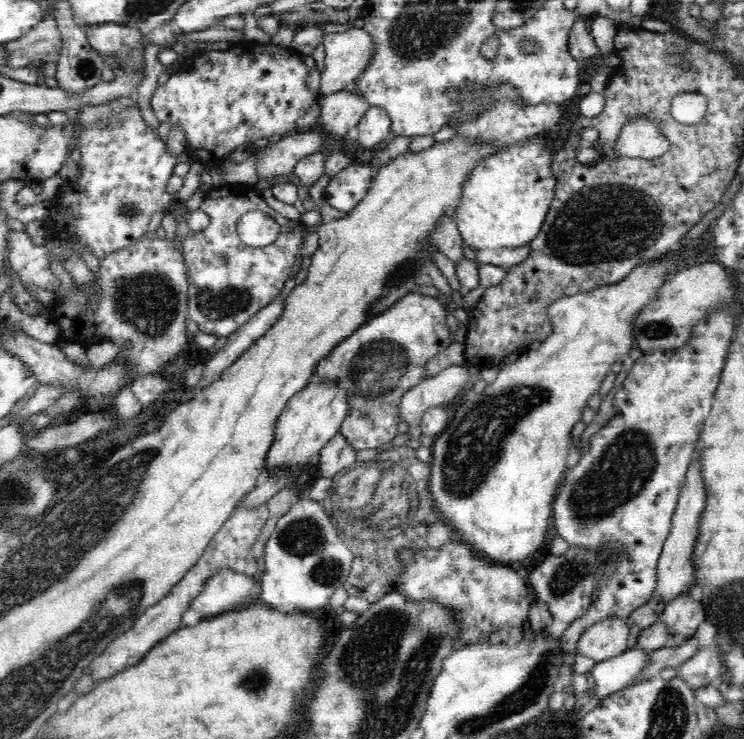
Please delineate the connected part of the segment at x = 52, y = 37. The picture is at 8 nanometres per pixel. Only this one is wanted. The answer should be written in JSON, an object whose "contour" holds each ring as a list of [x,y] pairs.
{"contour":[[[42,20],[40,24],[34,26],[34,30],[10,44],[6,44],[8,50],[8,66],[18,70],[18,68],[30,68],[34,62],[56,62],[62,56],[64,48],[64,38],[58,30],[58,24],[52,20]]]}

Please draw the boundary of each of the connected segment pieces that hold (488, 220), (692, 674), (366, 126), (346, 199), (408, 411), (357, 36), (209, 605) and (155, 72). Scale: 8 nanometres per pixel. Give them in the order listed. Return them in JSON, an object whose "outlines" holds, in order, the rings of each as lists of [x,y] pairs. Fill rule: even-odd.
{"outlines":[[[[540,136],[526,146],[510,146],[480,162],[468,176],[462,192],[462,202],[456,212],[456,222],[464,244],[472,252],[524,248],[540,234],[550,212],[556,178],[552,174],[550,150]]],[[[700,648],[690,660],[686,660],[678,672],[688,682],[692,690],[704,686],[708,682],[718,684],[724,676],[724,662],[716,648]]],[[[370,108],[368,114],[360,120],[358,130],[360,130],[358,144],[364,150],[372,150],[382,140],[386,140],[386,136],[392,132],[392,120],[390,120],[390,116],[388,116],[386,110],[382,110],[382,108]]],[[[348,164],[348,168],[344,168],[328,182],[328,188],[324,190],[324,202],[338,212],[352,212],[368,194],[372,186],[372,176],[374,168],[370,168],[368,164]]],[[[450,366],[440,370],[434,378],[410,388],[400,402],[400,418],[410,424],[410,440],[422,436],[422,416],[434,406],[448,406],[460,390],[470,388],[470,376],[466,366]]],[[[350,28],[348,32],[324,36],[324,48],[326,48],[326,70],[322,74],[322,86],[318,94],[320,98],[334,94],[338,90],[344,90],[344,88],[350,90],[352,86],[356,86],[356,80],[360,78],[360,74],[374,60],[378,44],[372,38],[372,34],[366,32],[364,28]]],[[[220,568],[218,572],[214,572],[210,578],[206,578],[202,590],[198,592],[198,596],[192,598],[190,602],[190,608],[194,610],[200,610],[204,618],[210,618],[210,616],[218,616],[218,614],[224,614],[224,612],[230,612],[234,608],[242,608],[240,602],[244,598],[250,598],[252,600],[252,588],[254,588],[254,582],[248,574],[238,574],[234,572],[232,568]]],[[[158,44],[158,46],[148,46],[146,52],[144,52],[144,58],[142,58],[142,66],[144,66],[144,80],[140,82],[138,86],[138,94],[136,94],[136,104],[142,112],[142,118],[146,122],[146,126],[154,132],[158,132],[158,118],[154,116],[152,108],[150,108],[150,98],[154,94],[154,90],[160,86],[160,82],[164,80],[164,72],[166,72],[166,66],[158,60],[158,54],[164,52],[164,50],[170,50],[172,46],[166,46],[166,44]]]]}

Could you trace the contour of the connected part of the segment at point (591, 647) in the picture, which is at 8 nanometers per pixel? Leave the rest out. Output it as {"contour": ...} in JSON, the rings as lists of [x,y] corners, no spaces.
{"contour":[[[604,618],[594,622],[594,626],[586,628],[580,642],[578,654],[590,656],[596,662],[614,658],[628,648],[630,624],[626,618]]]}

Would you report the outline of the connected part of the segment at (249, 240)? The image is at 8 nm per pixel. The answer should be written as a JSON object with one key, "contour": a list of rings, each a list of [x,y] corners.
{"contour":[[[260,210],[244,214],[238,222],[238,236],[242,238],[244,246],[250,248],[266,248],[276,242],[278,234],[280,226],[276,224],[276,220]]]}

